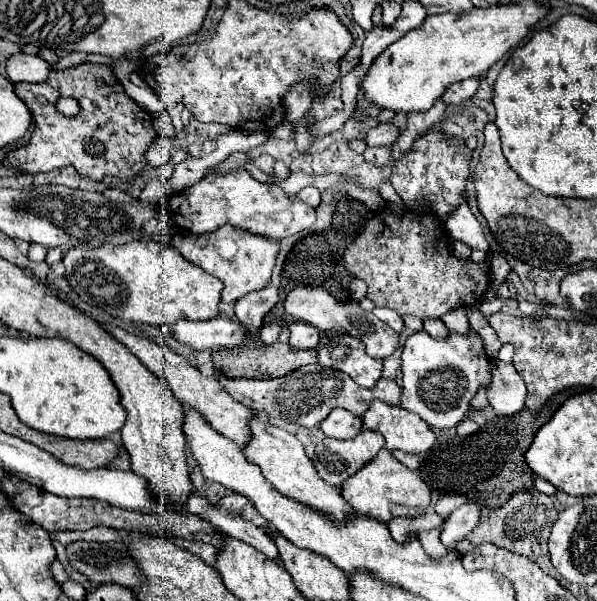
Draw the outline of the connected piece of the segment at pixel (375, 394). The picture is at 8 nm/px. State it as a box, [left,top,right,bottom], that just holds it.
[214,363,400,427]

